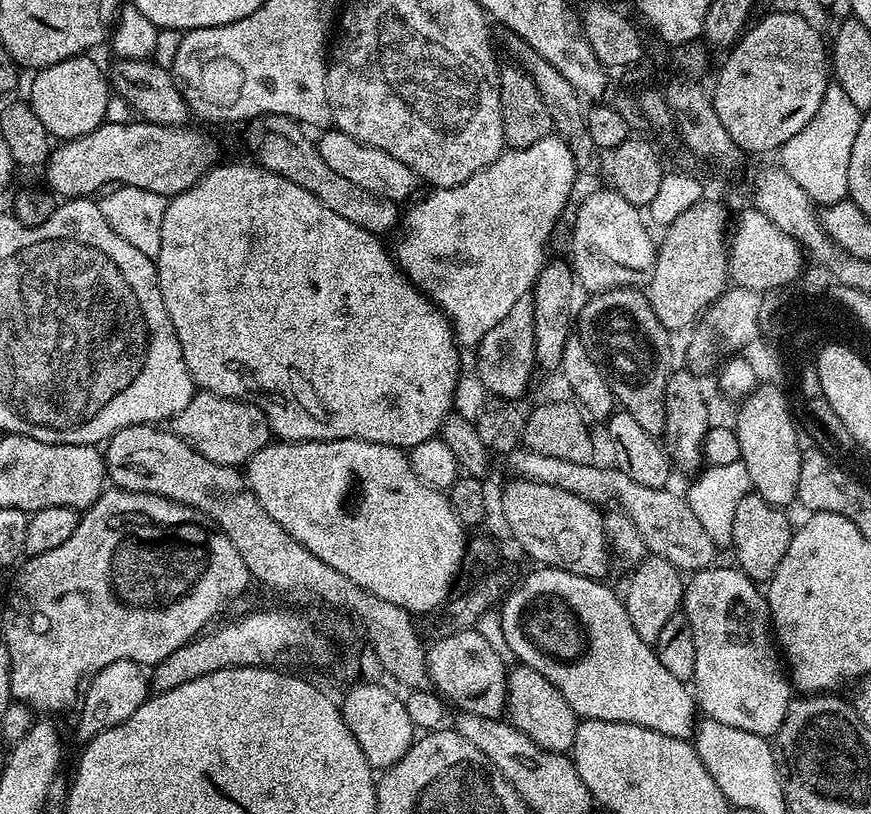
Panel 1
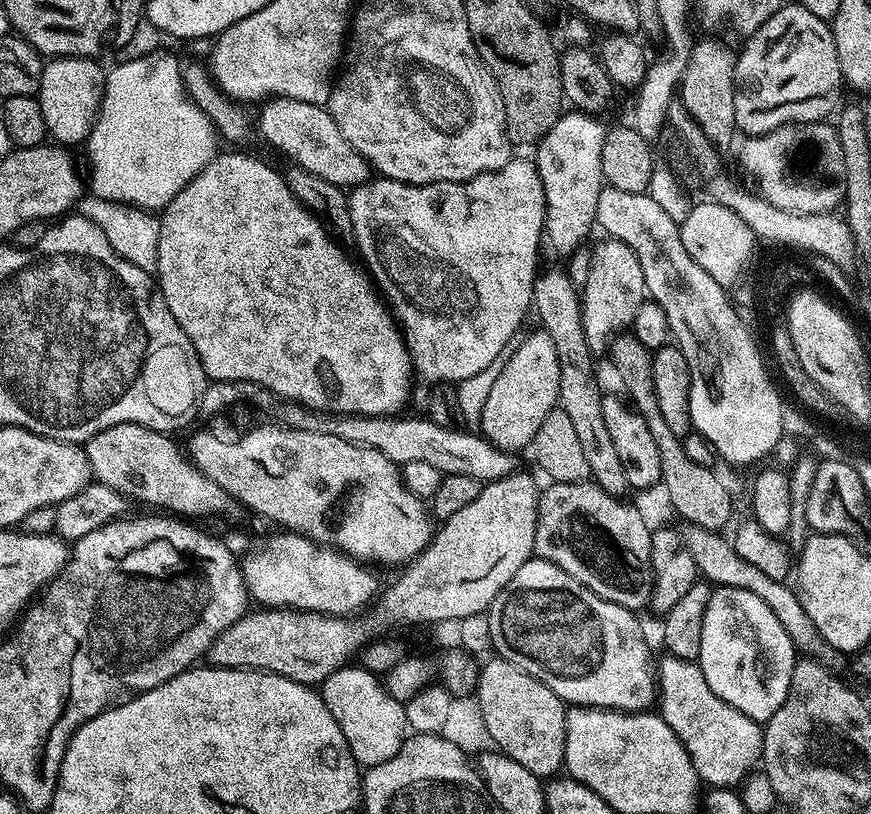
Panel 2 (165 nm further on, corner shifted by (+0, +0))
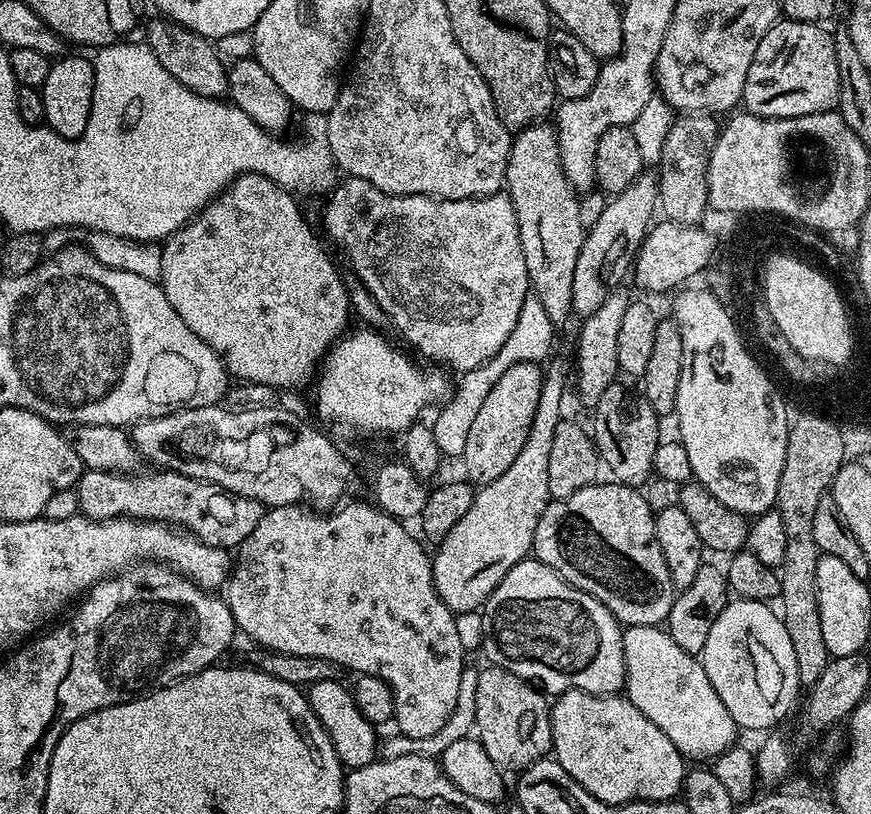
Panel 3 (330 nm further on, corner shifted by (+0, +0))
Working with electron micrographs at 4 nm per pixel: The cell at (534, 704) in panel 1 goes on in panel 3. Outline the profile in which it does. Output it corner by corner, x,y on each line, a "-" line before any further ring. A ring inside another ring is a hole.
499,666
479,669
475,735
501,770
519,774
552,752
552,710
547,695
537,685

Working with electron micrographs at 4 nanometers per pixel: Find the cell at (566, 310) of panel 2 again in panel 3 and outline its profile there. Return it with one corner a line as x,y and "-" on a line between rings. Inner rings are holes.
541,122
515,133
508,169
504,175
506,195
512,199
514,214
518,218
518,234
522,242
522,258
526,258
526,270
531,291
542,302
548,315
549,325
564,324
573,319
572,291
574,290
574,266
578,266
578,254
586,229
580,217
578,193
567,180
560,164
560,147
556,141
556,130
551,123

